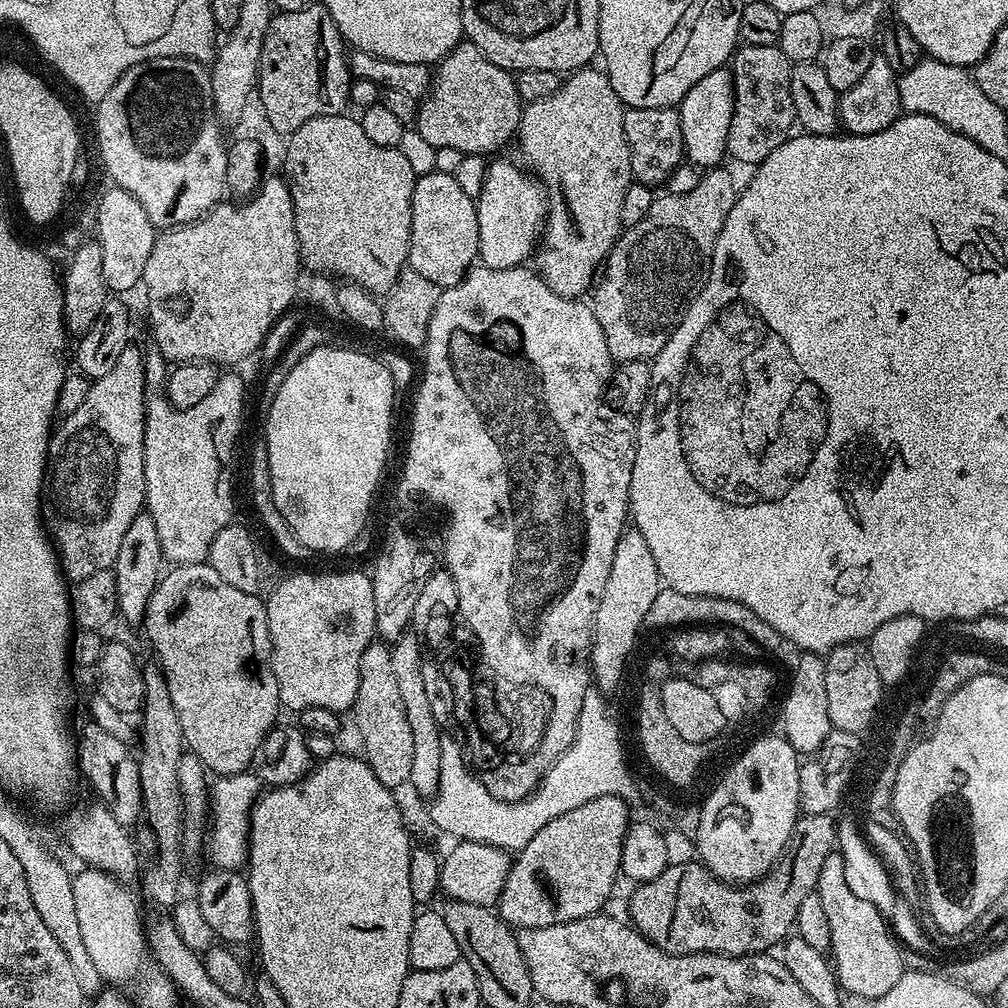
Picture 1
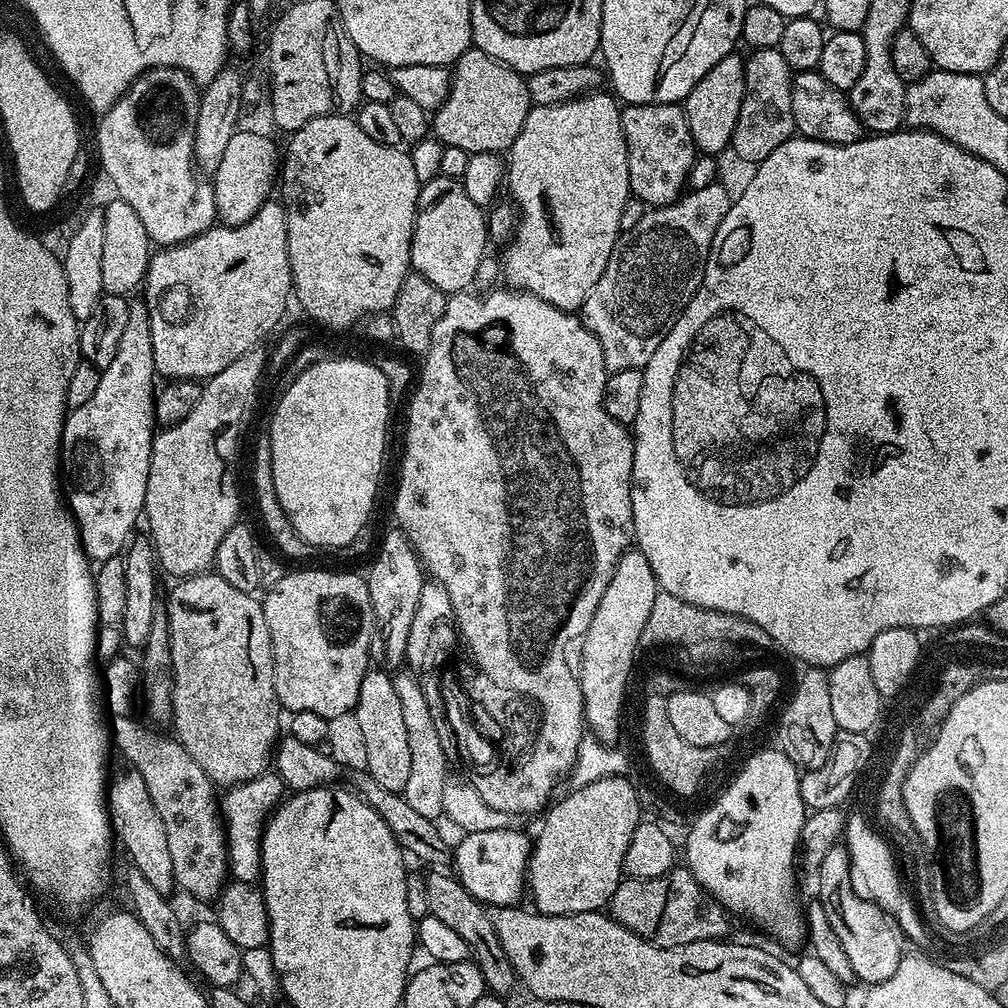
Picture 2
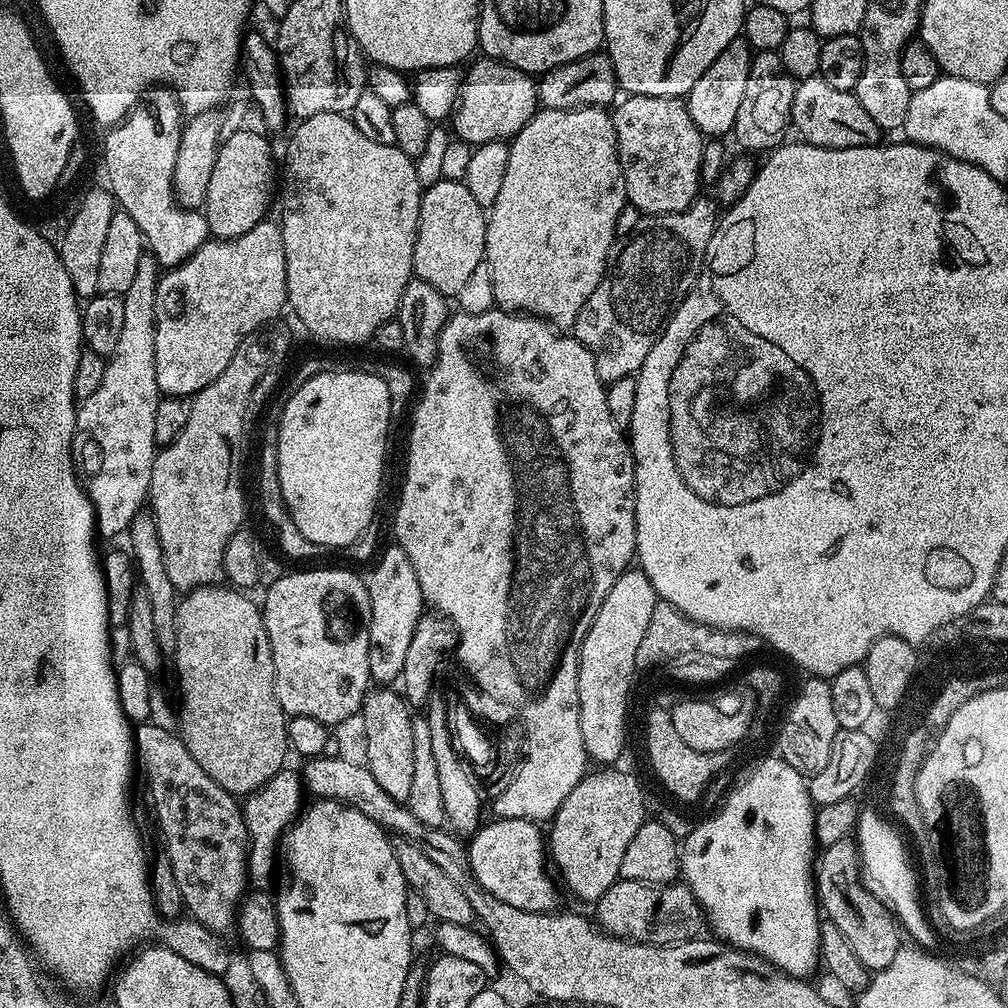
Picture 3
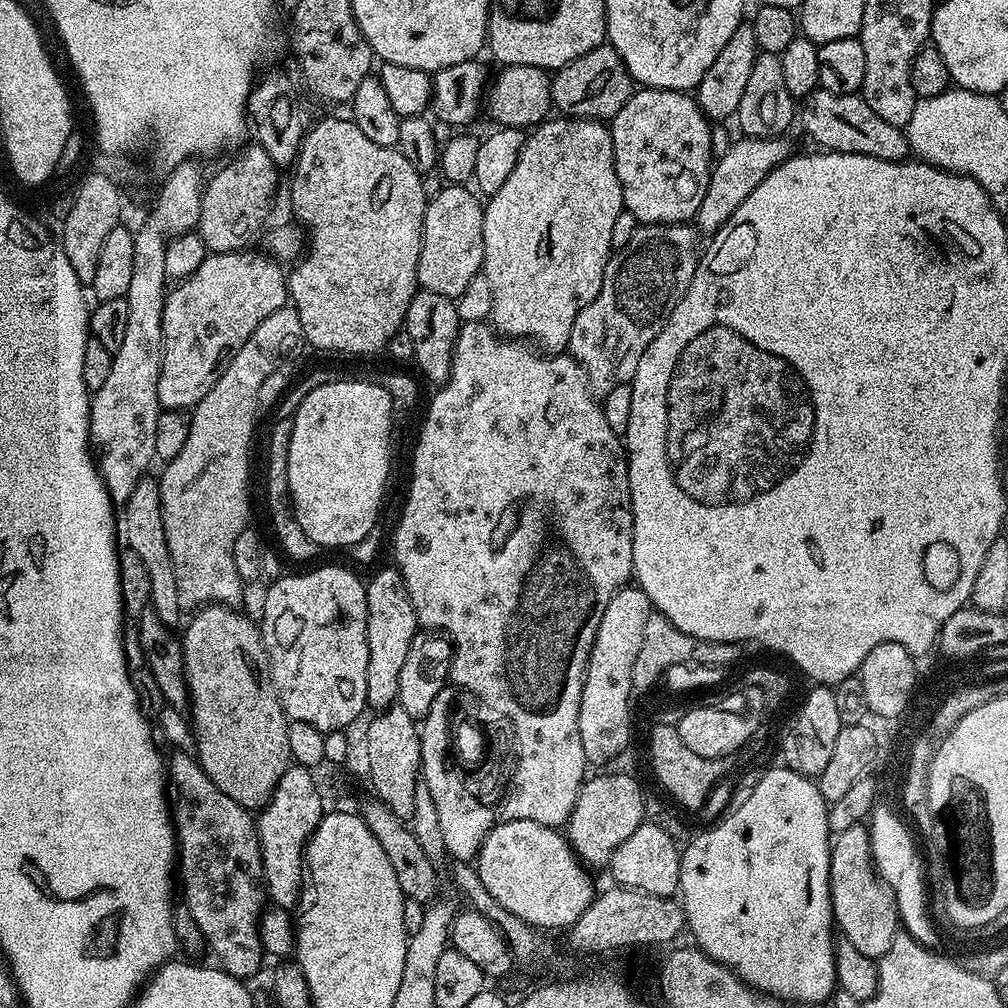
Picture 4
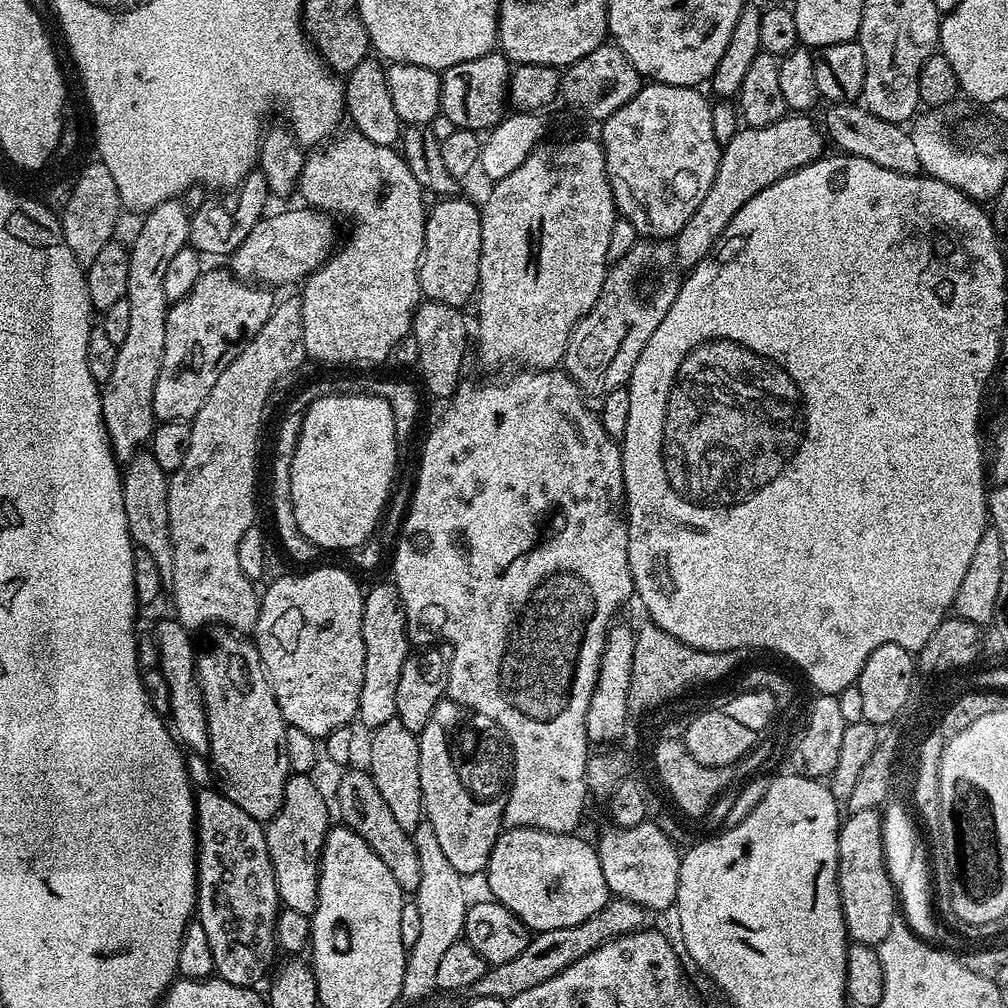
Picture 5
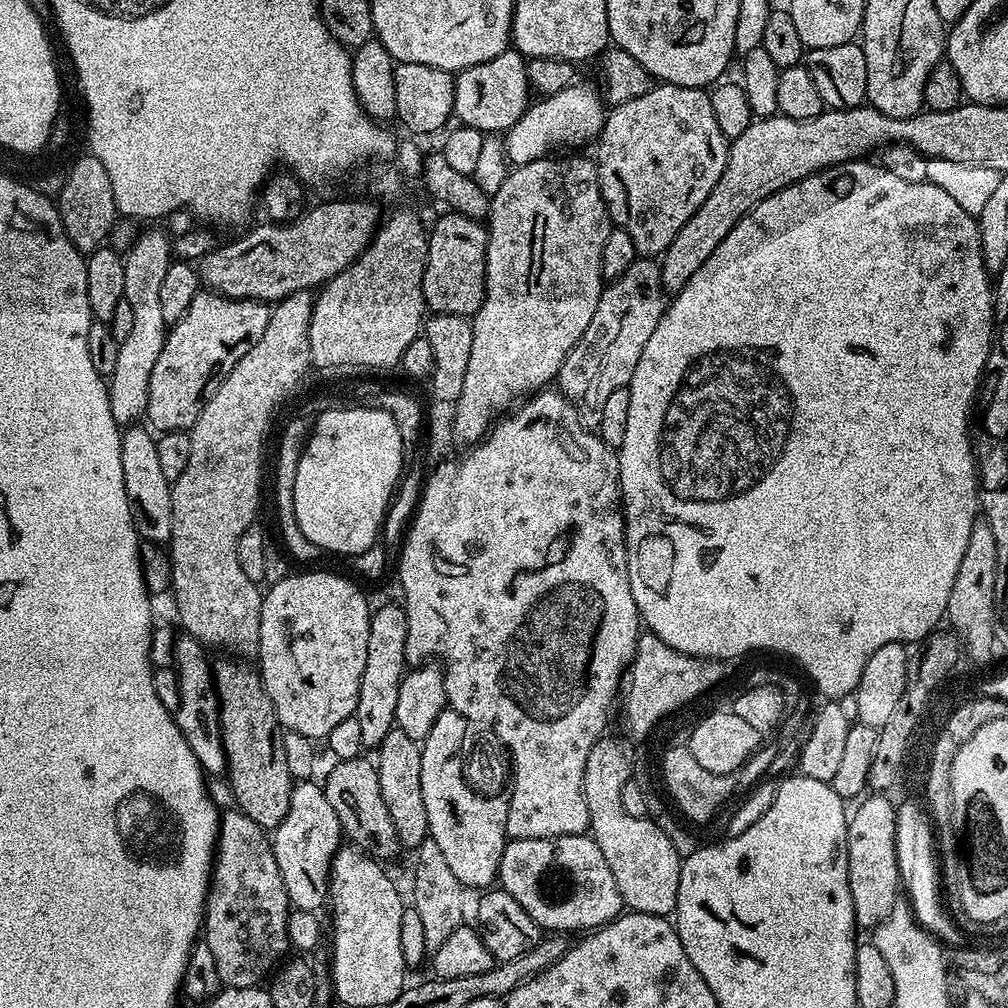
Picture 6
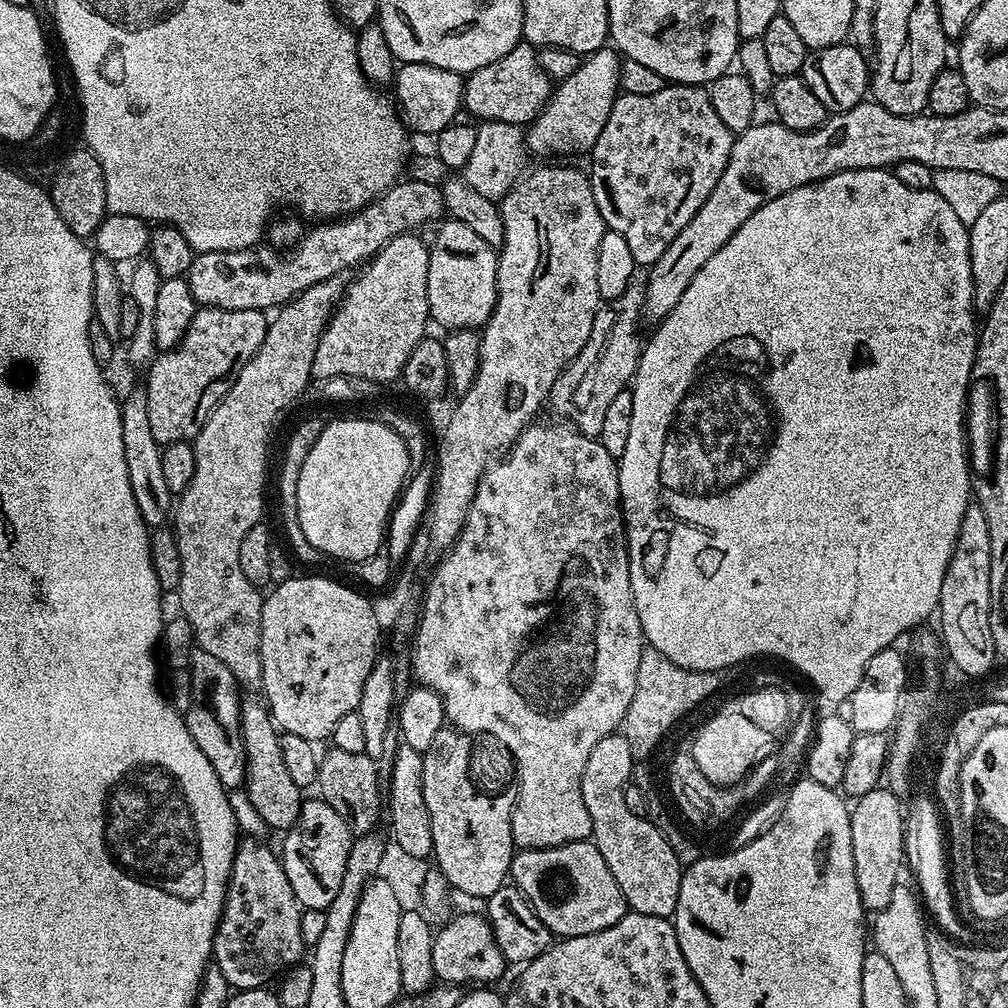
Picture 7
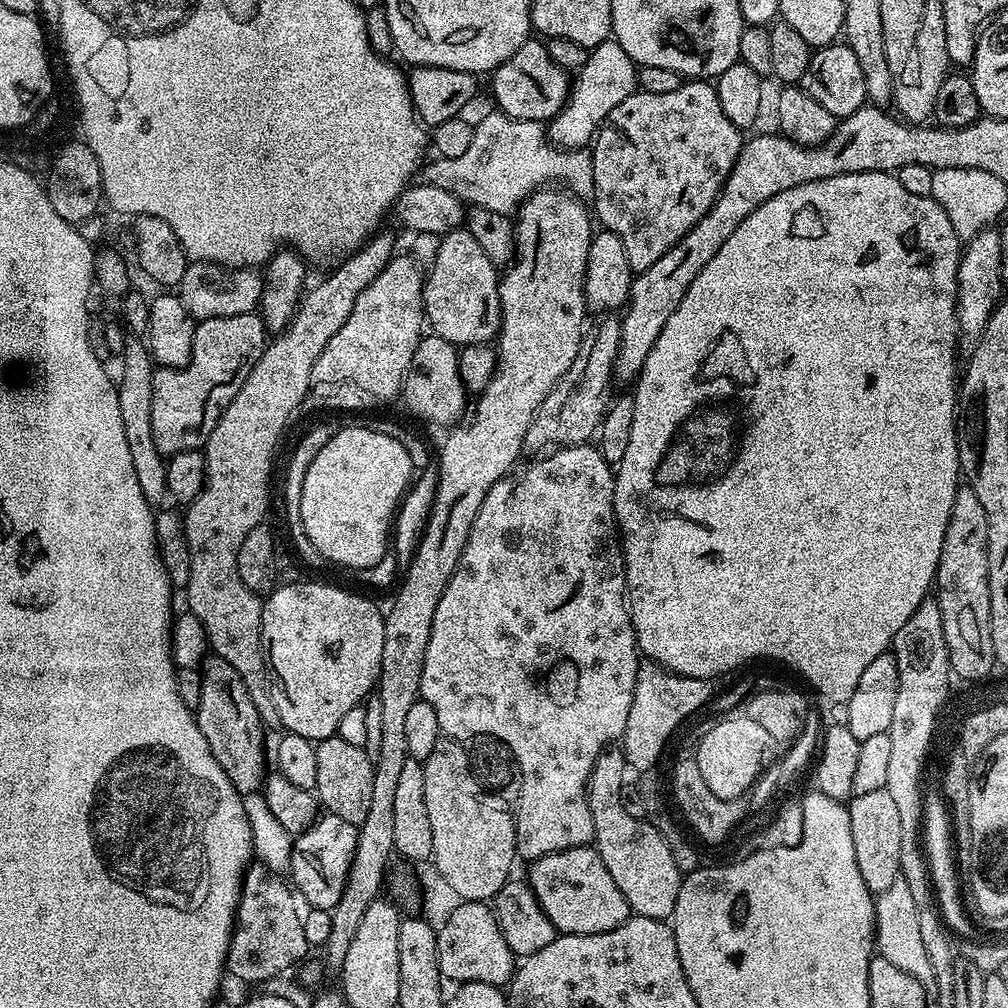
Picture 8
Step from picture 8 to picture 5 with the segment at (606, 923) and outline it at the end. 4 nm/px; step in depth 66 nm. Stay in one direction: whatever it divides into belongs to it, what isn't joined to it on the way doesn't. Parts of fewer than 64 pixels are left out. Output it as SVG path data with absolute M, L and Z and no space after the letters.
M504 828L490 850L487 876L491 899L506 906L533 933L578 926L598 914L610 899L600 855L580 834Z

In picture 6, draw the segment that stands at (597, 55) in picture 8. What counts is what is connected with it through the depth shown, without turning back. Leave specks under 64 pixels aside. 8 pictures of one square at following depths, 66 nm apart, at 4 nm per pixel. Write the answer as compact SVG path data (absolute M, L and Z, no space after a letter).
M573 82L570 86L566 86L566 90L558 90L558 94L545 96L529 103L527 110L522 114L522 118L518 118L518 122L514 122L514 126L509 128L503 137L504 154L509 165L519 166L535 160L543 160L549 154L556 154L561 150L580 150L583 149L580 147L587 140L592 142L599 137L606 115L605 101L597 89L596 93L590 85L580 83Z

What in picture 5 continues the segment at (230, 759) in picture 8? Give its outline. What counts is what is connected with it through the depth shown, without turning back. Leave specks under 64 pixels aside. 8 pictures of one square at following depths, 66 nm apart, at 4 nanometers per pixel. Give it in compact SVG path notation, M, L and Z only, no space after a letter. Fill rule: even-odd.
M169 618L156 624L156 656L162 678L166 678L166 686L170 690L170 724L178 737L179 743L189 753L207 753L208 723L204 709L204 695L196 677L196 658L198 644L192 641L193 633L183 628L179 620ZM176 727L176 728L175 728ZM180 735L180 736L179 736ZM188 748L189 749L188 749Z

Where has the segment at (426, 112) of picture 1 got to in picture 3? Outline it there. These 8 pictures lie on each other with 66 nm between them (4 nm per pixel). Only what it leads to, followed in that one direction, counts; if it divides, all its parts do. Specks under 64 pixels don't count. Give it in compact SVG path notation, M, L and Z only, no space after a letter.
M473 59L471 61L472 69L469 72L465 71L462 76L460 99L450 117L450 125L452 124L453 130L456 131L453 132L455 139L465 140L467 144L473 146L499 140L511 141L512 137L518 135L522 130L522 126L526 126L526 122L530 122L530 118L534 118L534 114L541 107L537 81L521 68L504 64L501 60L479 59Z

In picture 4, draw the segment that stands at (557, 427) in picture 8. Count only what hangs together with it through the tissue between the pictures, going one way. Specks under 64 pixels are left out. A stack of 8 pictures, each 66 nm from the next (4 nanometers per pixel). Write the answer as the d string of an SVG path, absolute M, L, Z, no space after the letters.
M688 222L640 224L630 242L615 249L609 256L606 270L602 274L602 290L598 290L598 298L594 298L594 302L590 302L581 310L578 318L574 318L567 347L572 359L582 366L588 379L588 387L597 397L602 398L610 394L614 386L632 383L638 370L638 362L642 362L642 354L646 354L646 346L654 342L654 338L660 333L669 314L674 310L674 306L678 306L694 278L698 263L696 240L698 241L698 233Z

